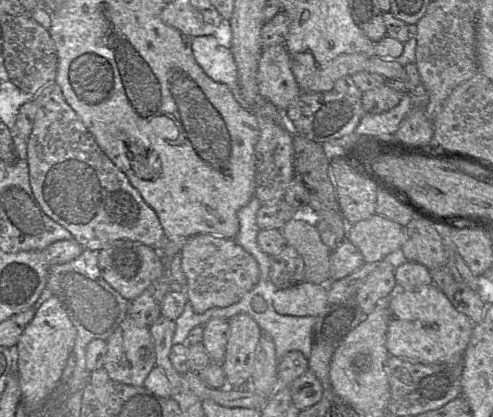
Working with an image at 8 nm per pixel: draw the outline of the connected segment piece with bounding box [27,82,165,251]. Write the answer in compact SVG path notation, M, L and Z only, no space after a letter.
M52 82L33 99L36 114L27 138L27 164L32 192L44 213L67 229L84 250L100 251L118 240L139 242L159 250L165 242L165 235L156 212L144 201L127 176L100 149L64 99L60 86Z

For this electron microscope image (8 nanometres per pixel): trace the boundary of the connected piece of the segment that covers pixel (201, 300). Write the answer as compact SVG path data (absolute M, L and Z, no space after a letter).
M211 234L194 235L186 240L180 255L186 278L185 294L196 313L238 302L259 280L257 261L234 239Z

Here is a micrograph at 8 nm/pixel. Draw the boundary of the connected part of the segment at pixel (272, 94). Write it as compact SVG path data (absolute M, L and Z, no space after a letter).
M285 44L263 48L257 70L259 94L281 111L286 111L302 92L291 70L289 54Z

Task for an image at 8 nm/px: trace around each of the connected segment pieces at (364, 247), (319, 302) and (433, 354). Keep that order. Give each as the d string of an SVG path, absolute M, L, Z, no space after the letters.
M378 214L347 225L347 236L362 253L365 263L378 263L401 249L404 227Z
M307 281L278 289L273 297L274 309L282 315L317 317L328 304L327 286Z
M429 284L411 291L397 289L390 297L390 316L387 333L390 355L425 364L462 362L474 324L436 286Z

